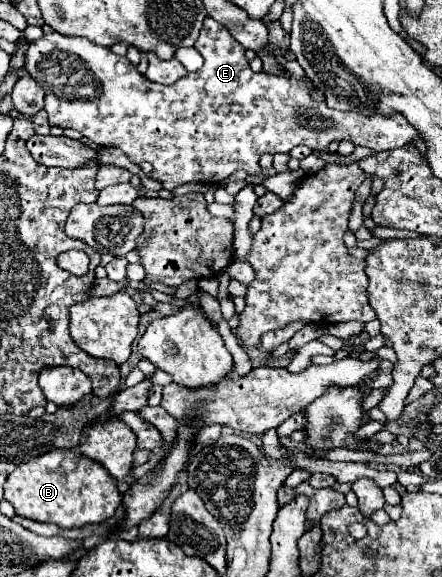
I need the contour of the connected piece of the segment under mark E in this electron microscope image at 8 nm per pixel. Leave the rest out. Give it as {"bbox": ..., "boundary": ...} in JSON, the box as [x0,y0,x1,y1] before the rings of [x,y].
{"bbox":[25,16,421,192],"boundary":[[[209,16],[203,22],[201,36],[195,42],[195,50],[203,54],[203,68],[197,72],[189,72],[185,78],[177,80],[171,86],[163,86],[149,82],[125,56],[117,56],[115,52],[111,52],[111,48],[97,46],[85,38],[69,38],[51,32],[35,42],[29,42],[25,70],[45,90],[45,110],[49,114],[49,124],[79,130],[85,138],[99,146],[119,148],[133,164],[151,162],[153,170],[149,178],[157,180],[169,192],[189,182],[219,184],[235,170],[245,170],[249,176],[259,174],[261,154],[289,152],[297,144],[305,144],[311,150],[321,150],[333,140],[351,140],[375,152],[383,152],[421,138],[417,128],[413,128],[399,112],[393,112],[391,116],[363,116],[351,110],[331,110],[325,104],[313,102],[309,96],[309,88],[295,76],[253,72],[245,58],[245,48],[229,34],[225,26]]]}

